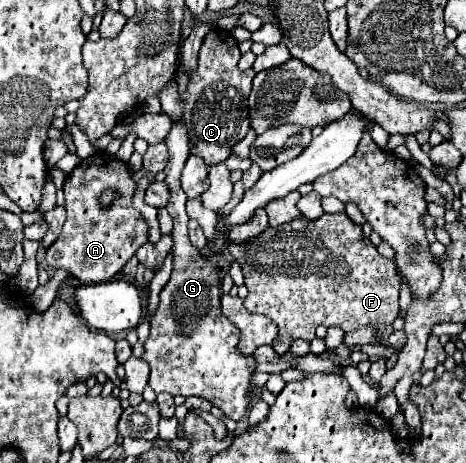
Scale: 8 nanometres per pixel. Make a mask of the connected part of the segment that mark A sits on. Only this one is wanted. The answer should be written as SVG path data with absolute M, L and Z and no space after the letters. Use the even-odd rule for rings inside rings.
M107 152L93 154L83 160L65 180L65 224L59 238L45 248L45 260L55 270L73 274L83 284L107 282L123 270L135 250L147 240L147 224L141 214L131 206L131 196L137 182L131 178L129 168L117 156ZM103 190L115 190L117 198L111 206L103 206L99 196Z

